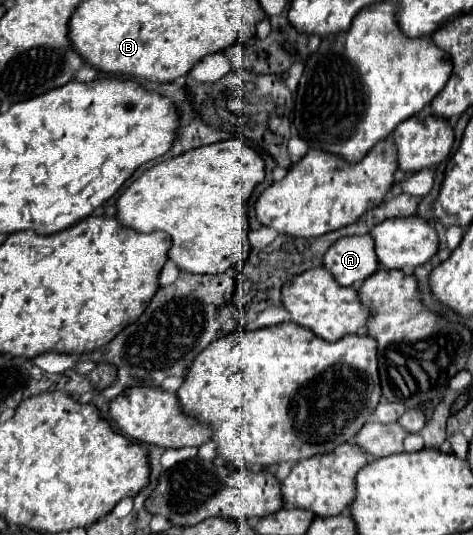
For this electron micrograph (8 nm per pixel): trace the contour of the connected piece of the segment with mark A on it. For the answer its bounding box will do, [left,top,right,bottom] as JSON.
[323,235,379,287]

